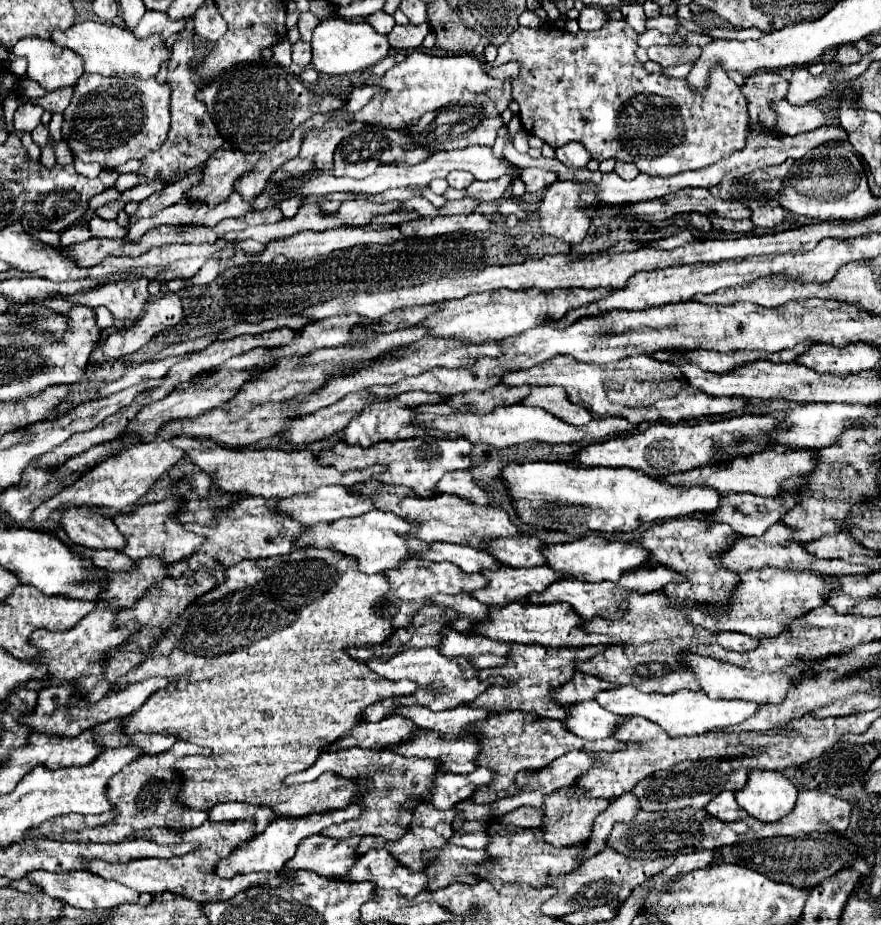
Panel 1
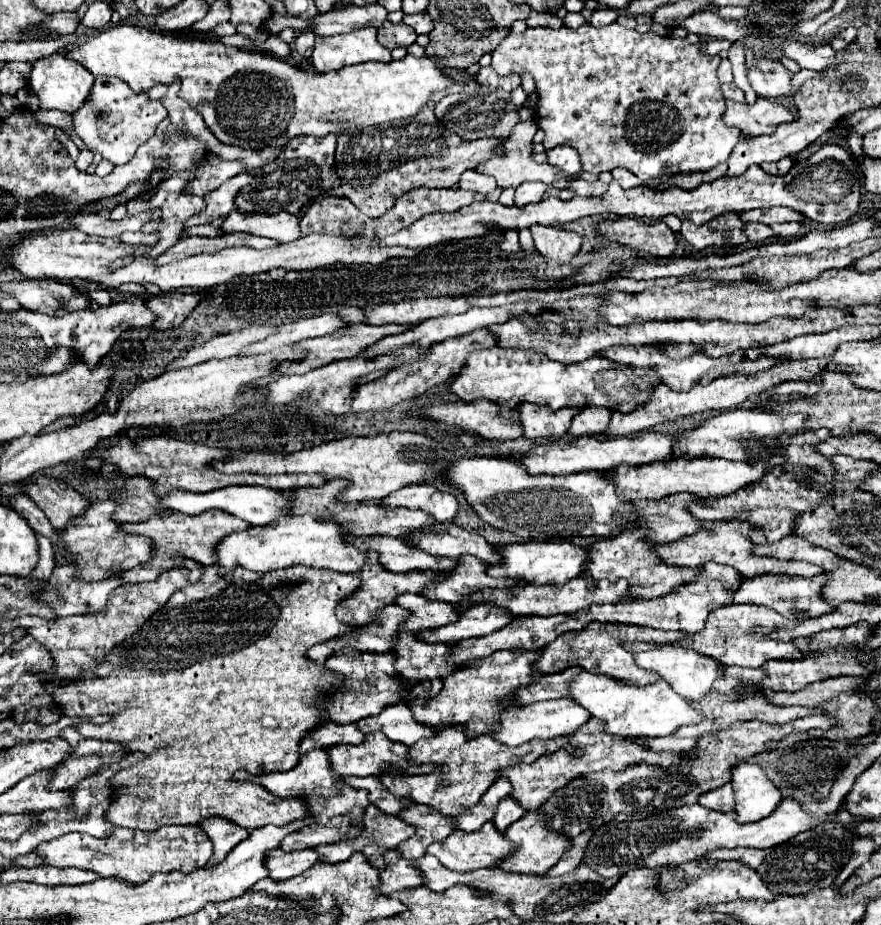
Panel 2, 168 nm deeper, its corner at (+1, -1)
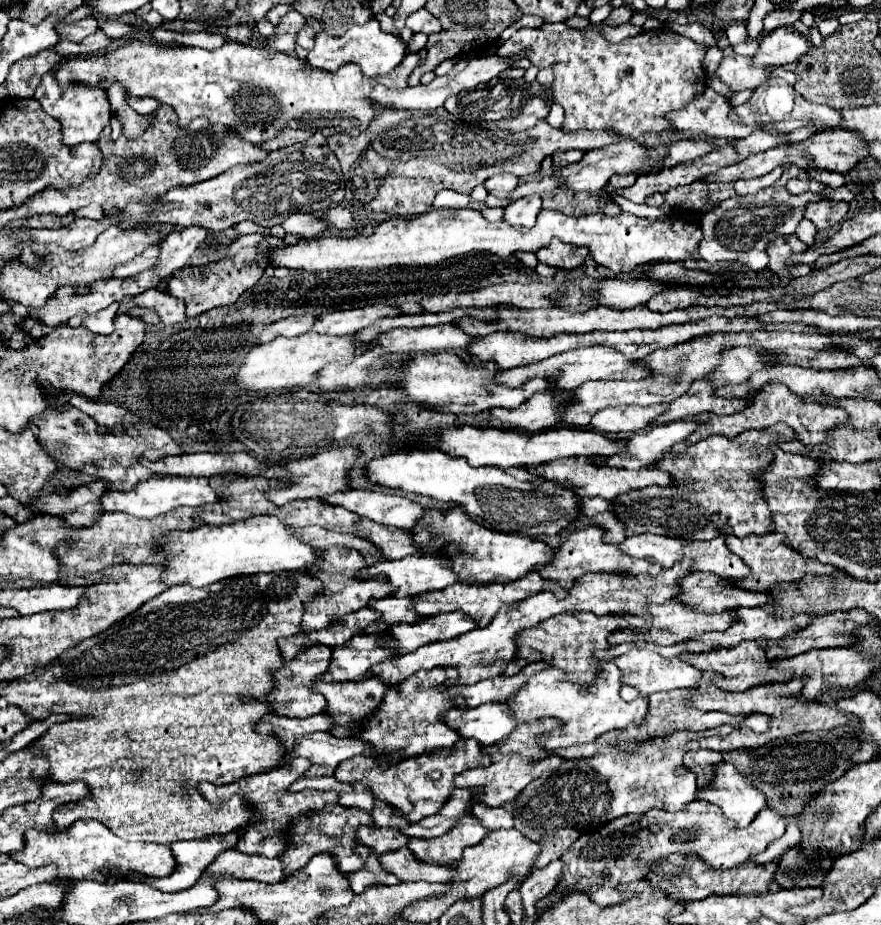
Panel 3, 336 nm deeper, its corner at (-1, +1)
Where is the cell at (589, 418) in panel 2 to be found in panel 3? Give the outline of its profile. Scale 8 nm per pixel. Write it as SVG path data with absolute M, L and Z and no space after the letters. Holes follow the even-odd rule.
M616 405L600 409L592 417L592 429L604 433L636 433L646 429L668 405L654 407L636 407L636 405Z

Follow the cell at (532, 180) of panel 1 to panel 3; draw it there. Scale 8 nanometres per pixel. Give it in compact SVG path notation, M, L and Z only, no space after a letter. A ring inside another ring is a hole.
M538 195L532 197L522 197L516 199L512 205L504 209L504 219L510 225L522 225L522 227L532 227L536 223L536 215L542 207L542 199Z

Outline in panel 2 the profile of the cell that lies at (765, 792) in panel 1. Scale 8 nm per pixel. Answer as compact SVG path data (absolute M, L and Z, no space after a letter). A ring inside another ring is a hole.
M740 763L734 767L730 783L734 789L734 813L738 823L760 821L782 801L780 791L758 765Z

